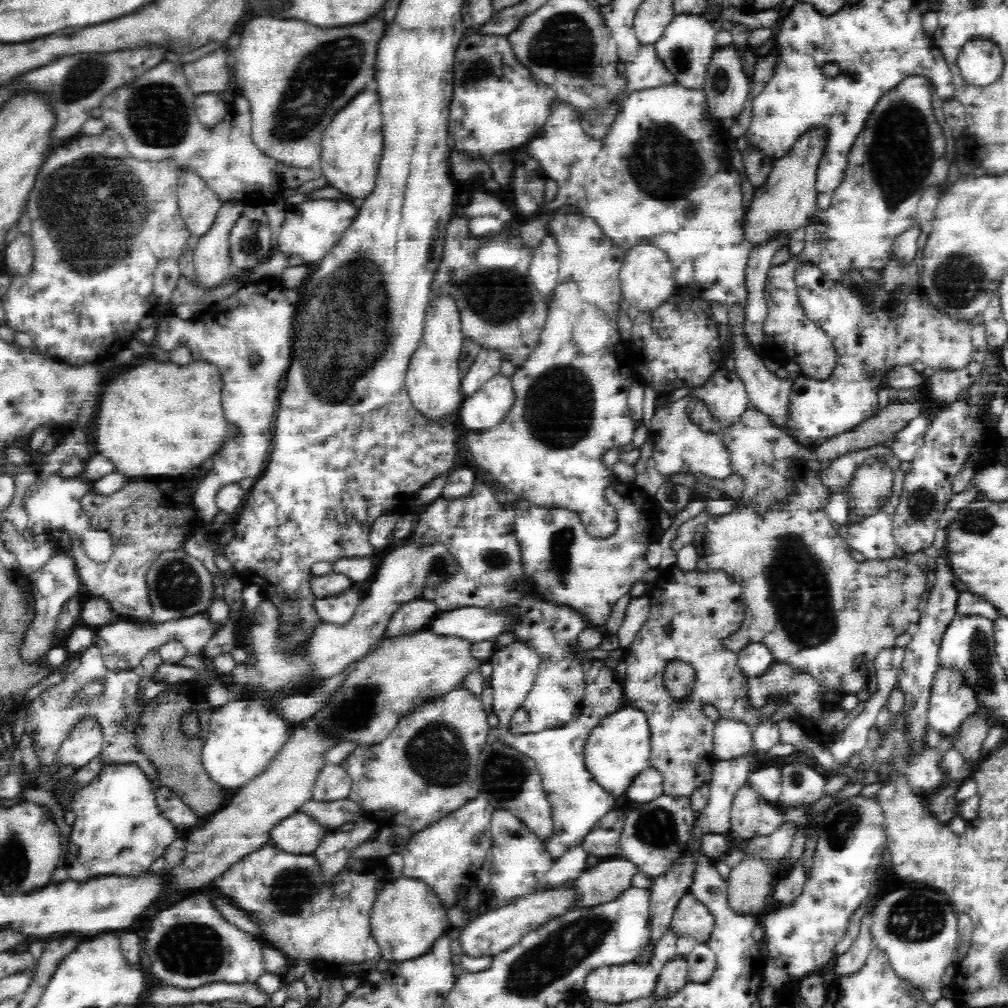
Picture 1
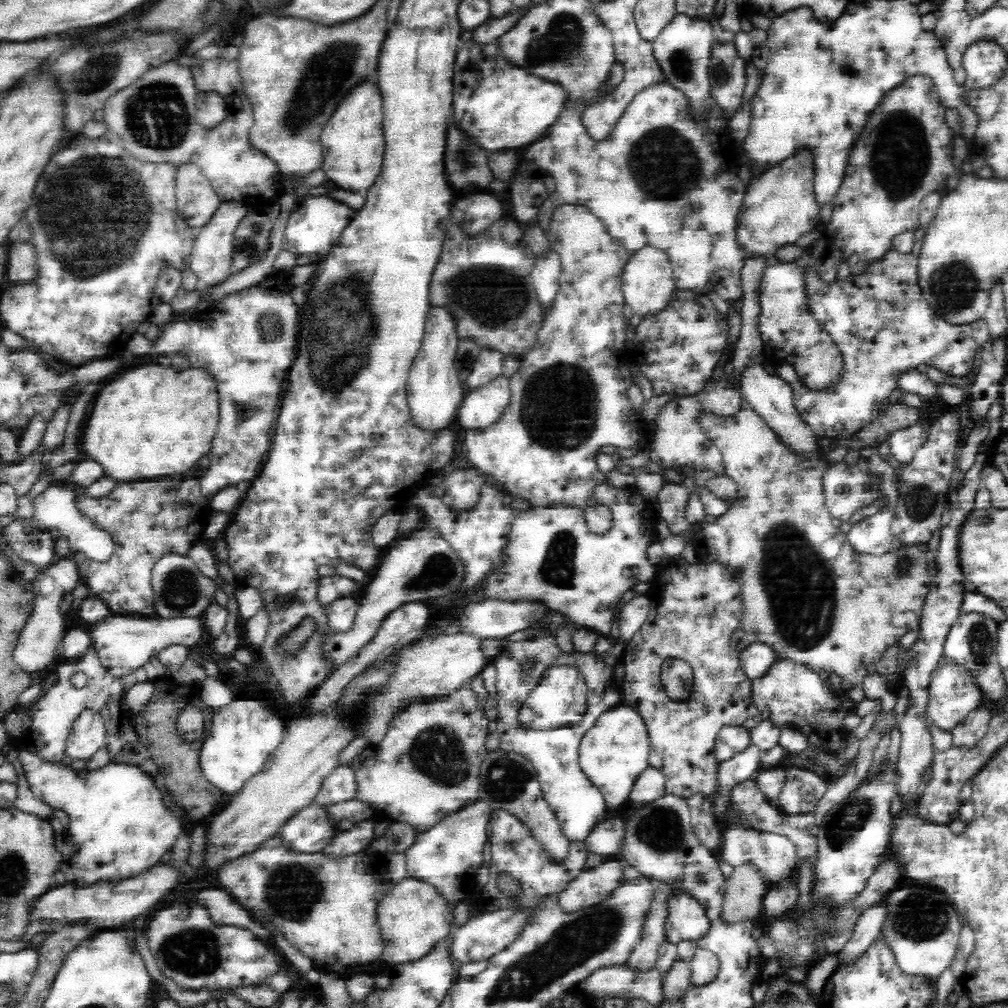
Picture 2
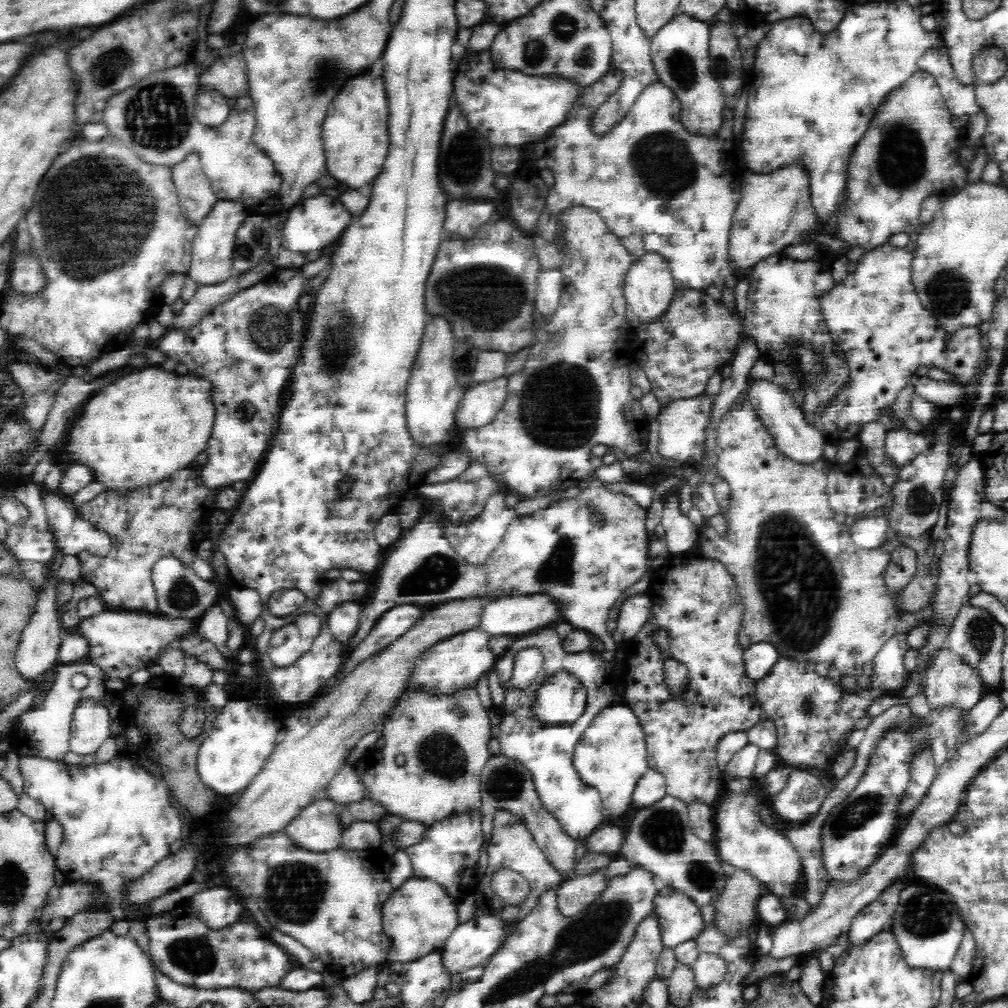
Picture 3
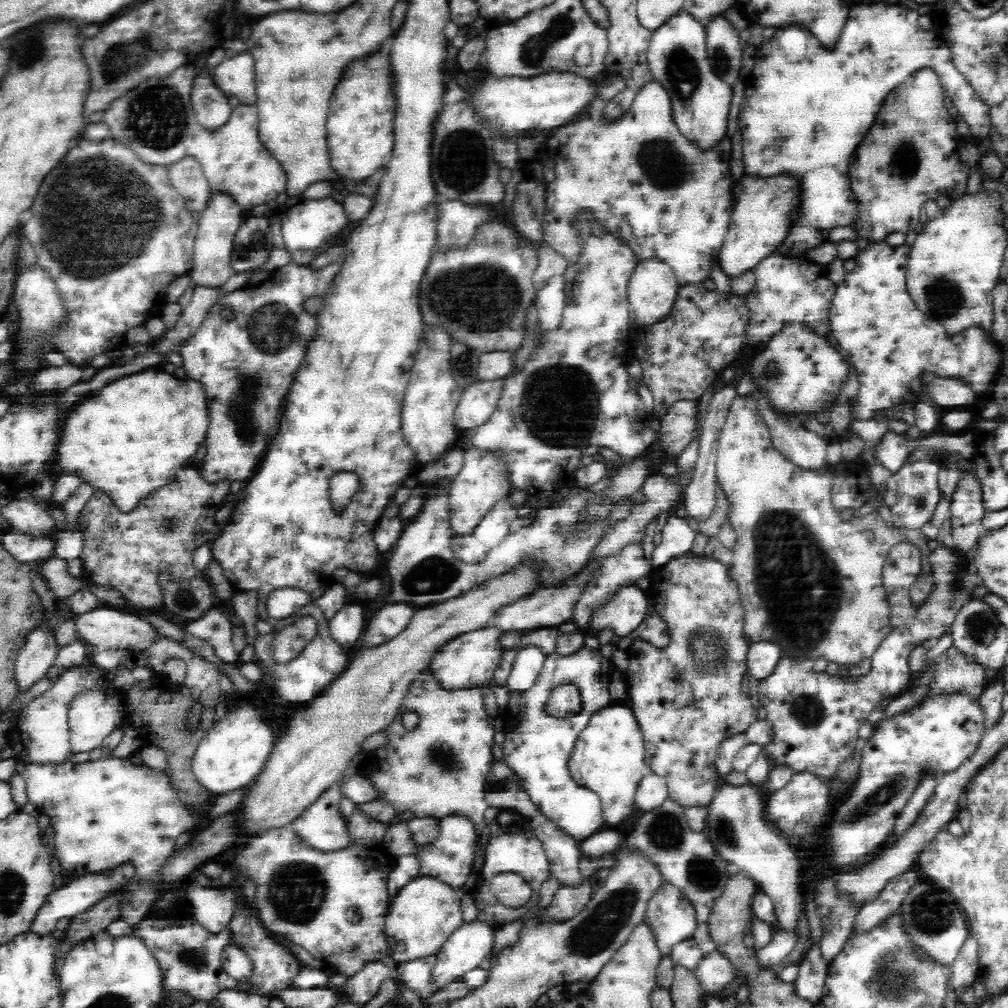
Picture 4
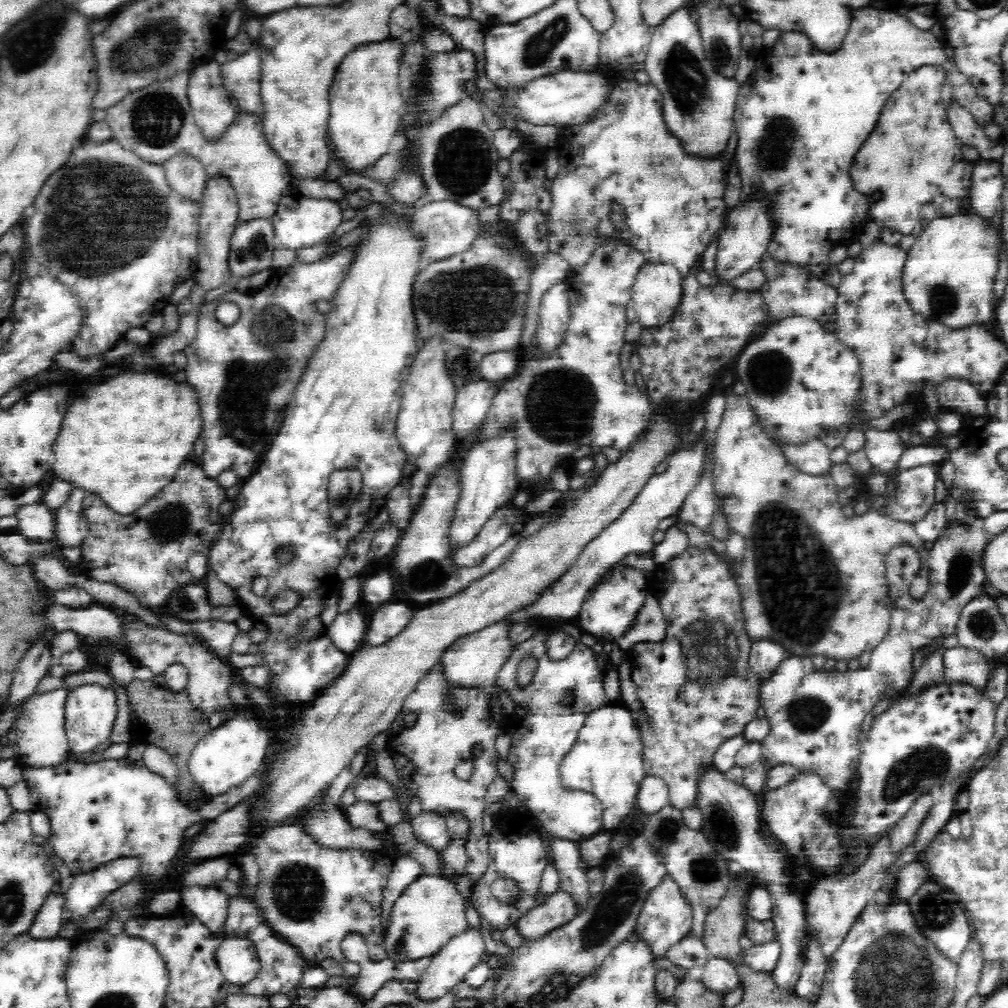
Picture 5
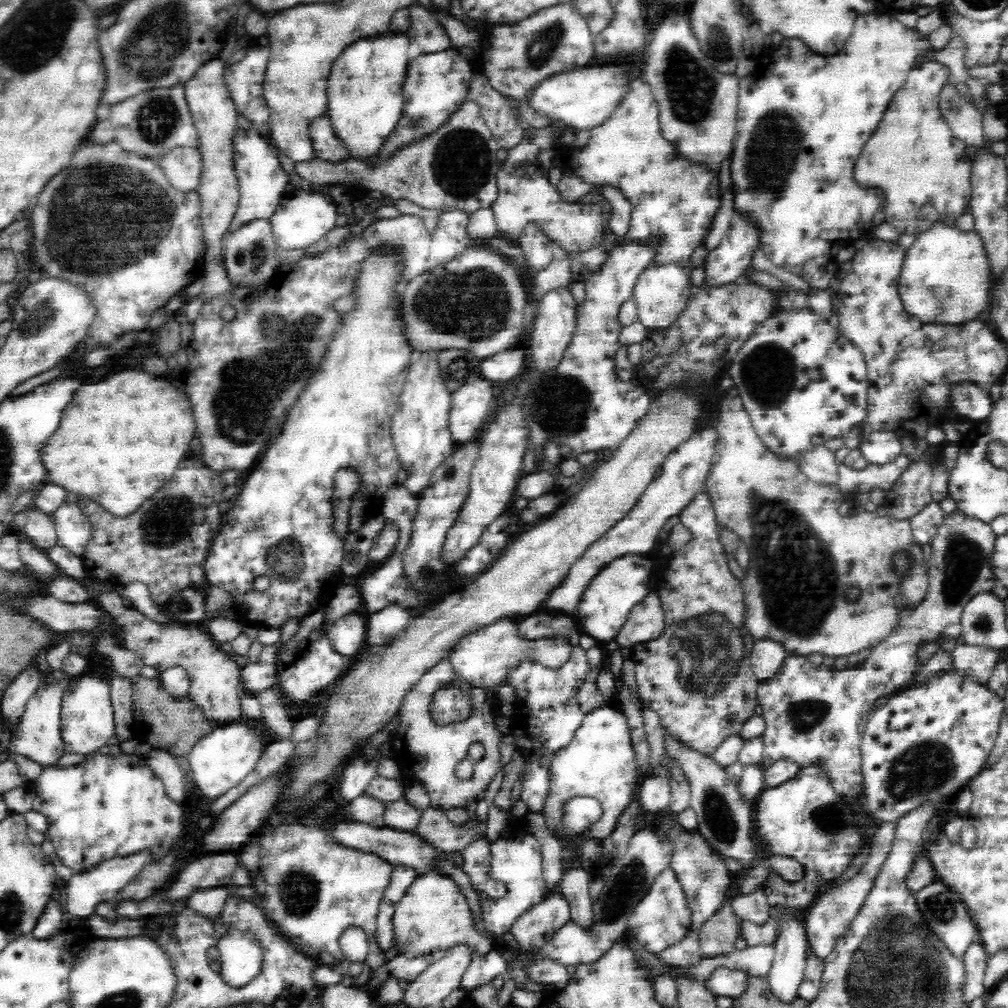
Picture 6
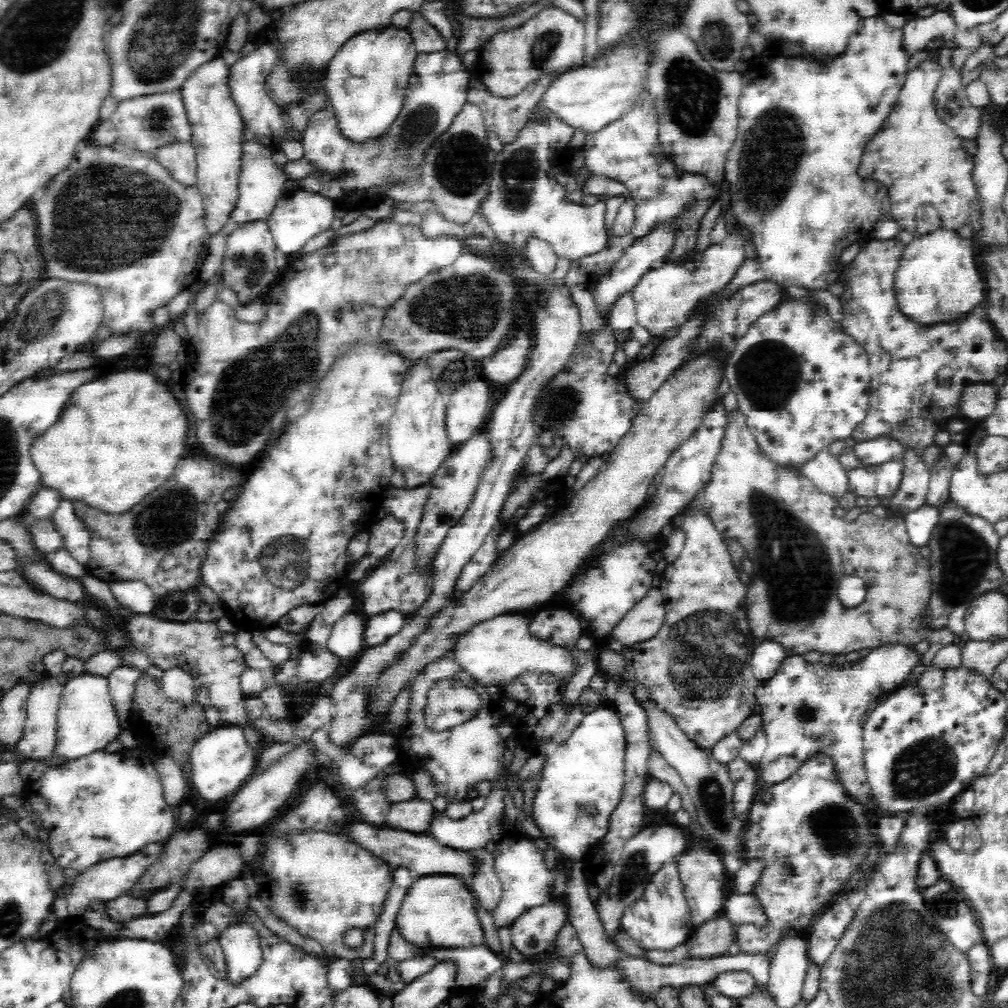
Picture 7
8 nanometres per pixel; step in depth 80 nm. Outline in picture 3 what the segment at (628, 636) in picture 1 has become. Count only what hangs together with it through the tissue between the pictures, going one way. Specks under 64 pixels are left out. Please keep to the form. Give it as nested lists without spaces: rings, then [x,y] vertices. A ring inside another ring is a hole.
[[[647,594],[628,596],[618,610],[617,630],[622,633],[624,642],[629,641],[646,624],[651,615],[652,600]]]

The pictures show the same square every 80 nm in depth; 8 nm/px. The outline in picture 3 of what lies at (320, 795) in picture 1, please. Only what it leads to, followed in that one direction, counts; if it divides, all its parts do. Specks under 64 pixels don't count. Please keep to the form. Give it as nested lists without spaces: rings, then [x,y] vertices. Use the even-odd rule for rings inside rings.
[[[345,764],[330,779],[325,788],[325,798],[339,806],[364,800],[364,785],[351,765]]]

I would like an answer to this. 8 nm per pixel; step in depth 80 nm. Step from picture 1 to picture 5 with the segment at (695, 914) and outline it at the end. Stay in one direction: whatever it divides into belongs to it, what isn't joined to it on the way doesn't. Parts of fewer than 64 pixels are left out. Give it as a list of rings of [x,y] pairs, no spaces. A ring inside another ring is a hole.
[[[666,874],[662,882],[652,890],[642,906],[642,912],[636,920],[636,932],[639,932],[652,947],[658,958],[666,957],[671,946],[691,935],[693,912],[688,901],[682,896],[680,887]]]

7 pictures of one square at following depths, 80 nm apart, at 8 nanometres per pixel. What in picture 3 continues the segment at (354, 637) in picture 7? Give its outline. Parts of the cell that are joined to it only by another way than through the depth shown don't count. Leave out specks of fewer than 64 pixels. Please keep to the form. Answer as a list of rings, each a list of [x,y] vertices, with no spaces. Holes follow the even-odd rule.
[[[354,600],[342,601],[327,613],[327,623],[338,642],[345,641],[356,632],[361,605]]]

